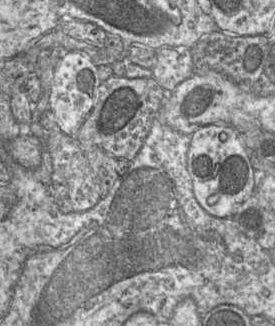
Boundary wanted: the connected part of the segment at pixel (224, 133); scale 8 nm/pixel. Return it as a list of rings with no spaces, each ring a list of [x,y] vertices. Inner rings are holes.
[[[213,123],[200,127],[190,137],[190,146],[187,153],[187,170],[197,202],[213,217],[232,217],[236,208],[256,190],[256,172],[249,161],[237,132],[230,124]]]

